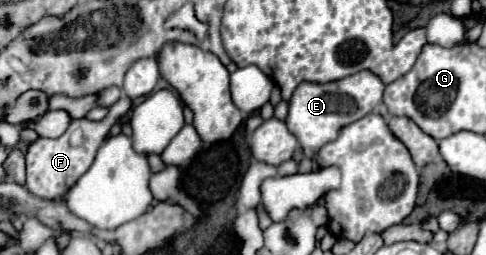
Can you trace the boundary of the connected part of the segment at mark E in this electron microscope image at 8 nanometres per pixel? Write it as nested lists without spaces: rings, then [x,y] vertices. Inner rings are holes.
[[[368,69],[348,75],[344,79],[338,79],[338,81],[330,81],[330,83],[302,81],[294,89],[288,101],[286,127],[298,139],[300,147],[304,149],[304,155],[314,159],[314,155],[320,151],[322,145],[336,139],[340,127],[344,127],[346,123],[358,121],[362,115],[372,113],[374,107],[382,101],[382,93],[384,93],[382,79]]]

